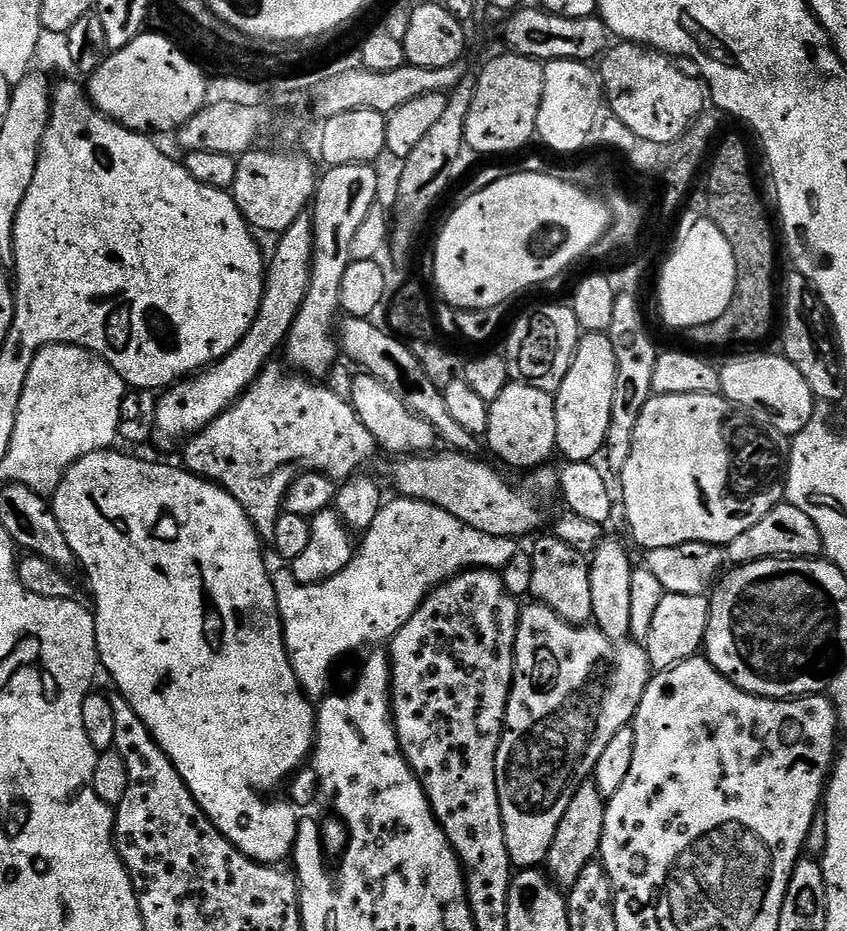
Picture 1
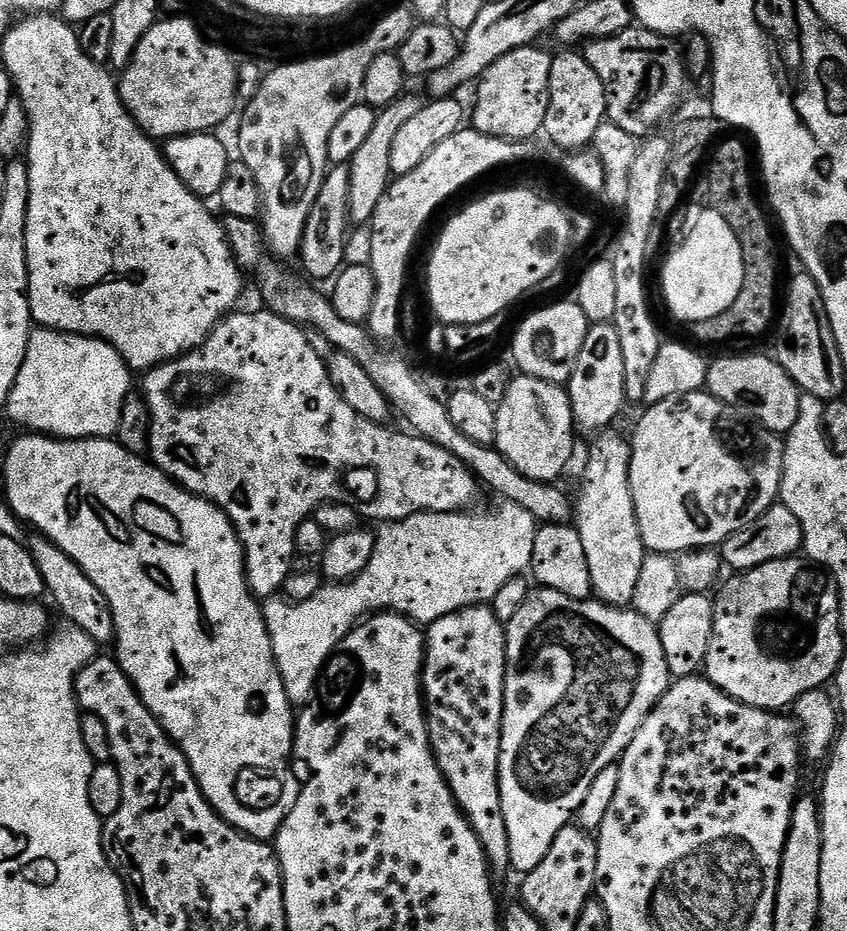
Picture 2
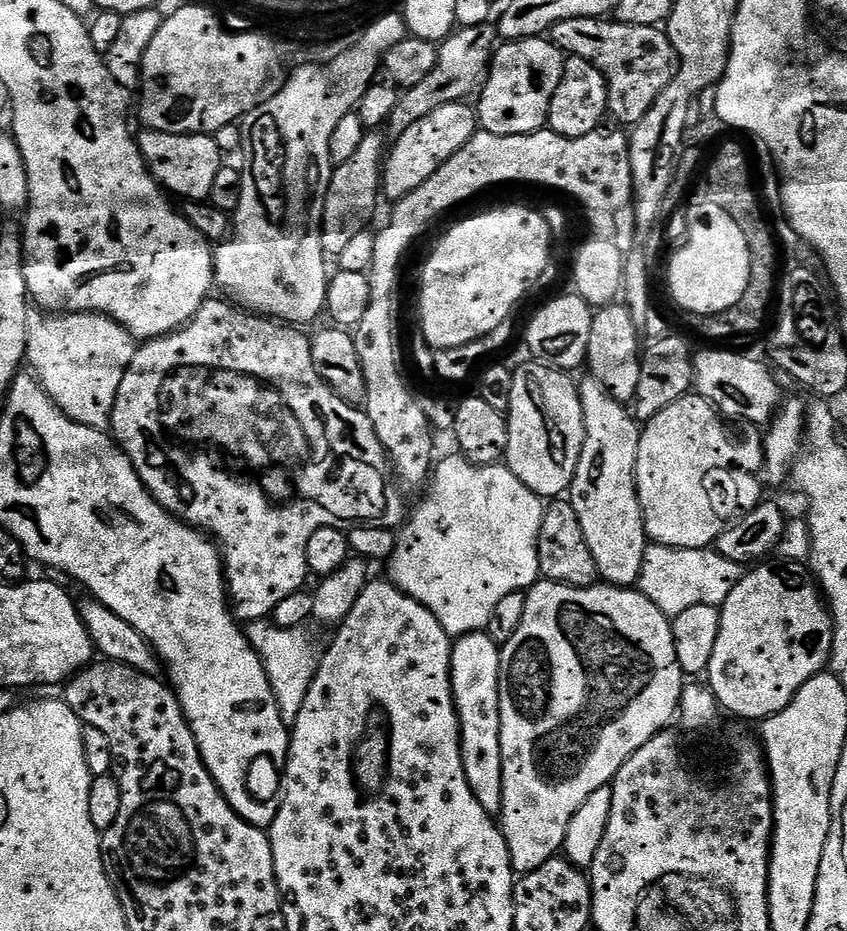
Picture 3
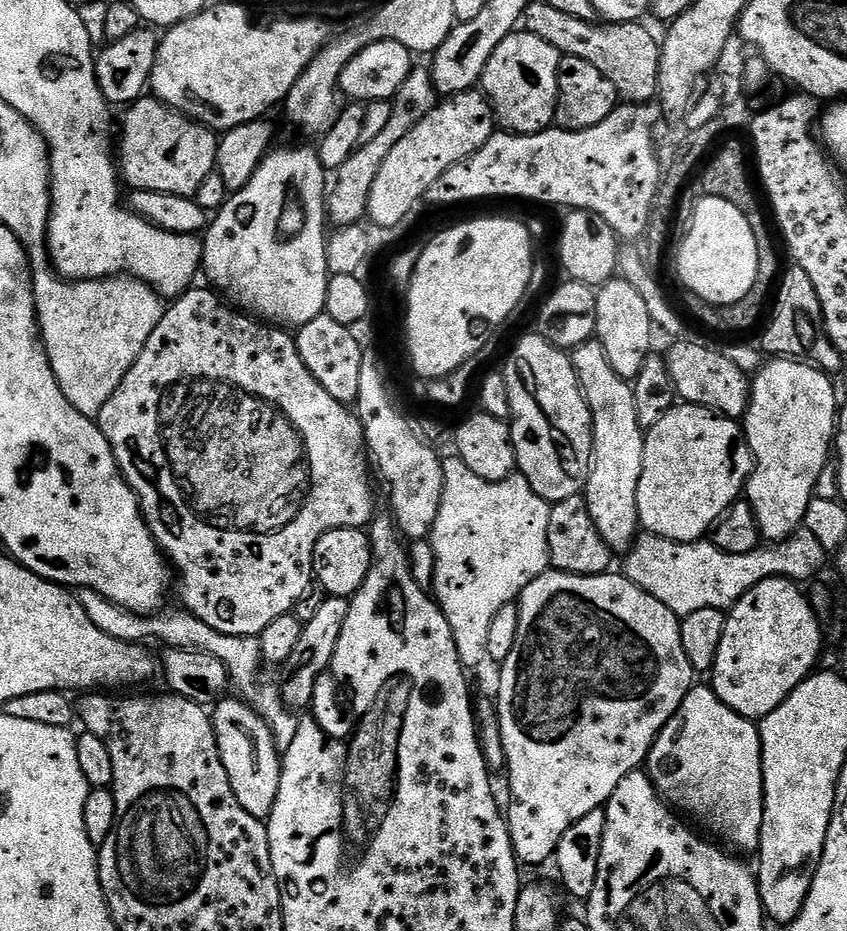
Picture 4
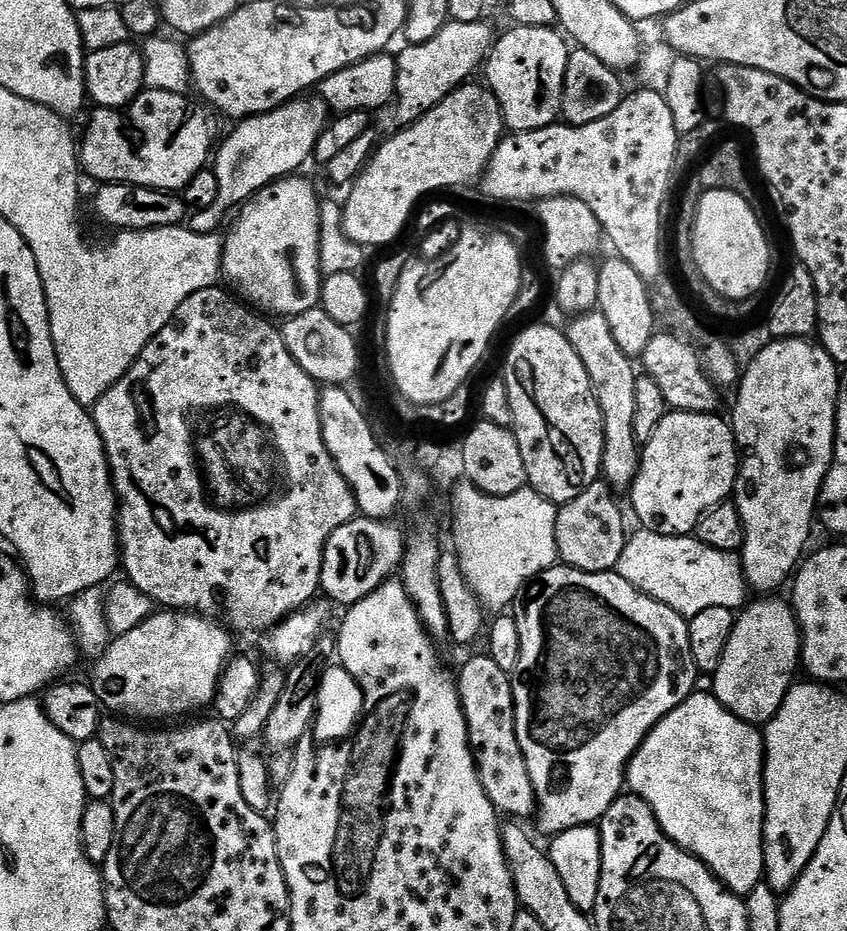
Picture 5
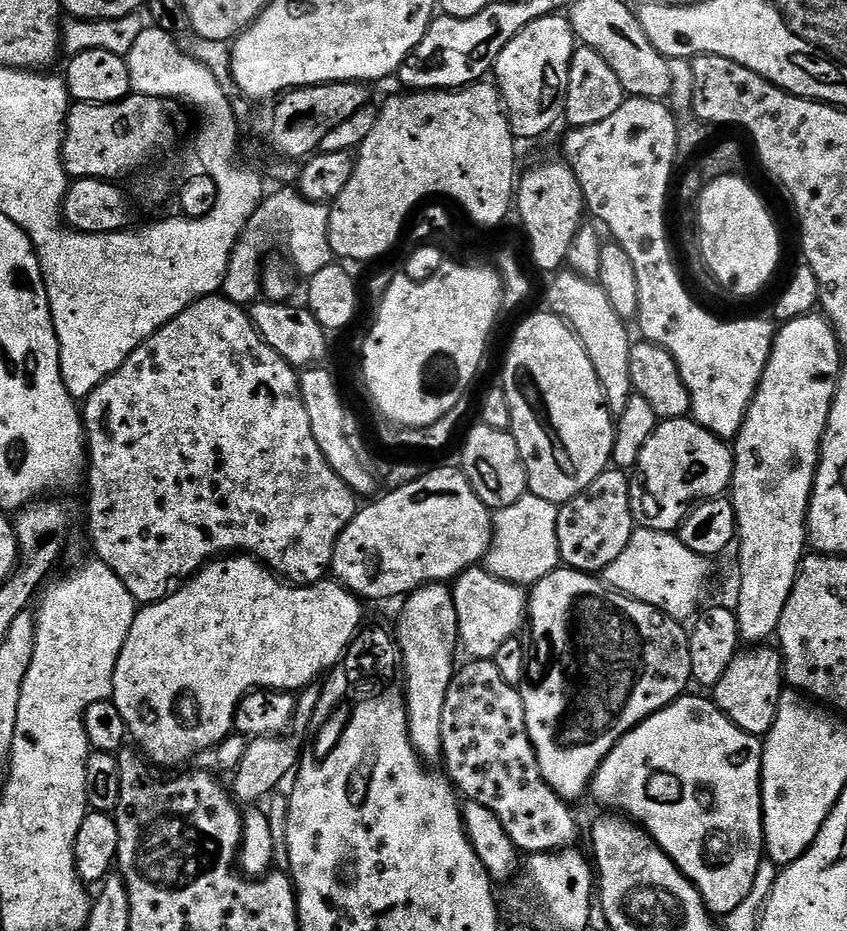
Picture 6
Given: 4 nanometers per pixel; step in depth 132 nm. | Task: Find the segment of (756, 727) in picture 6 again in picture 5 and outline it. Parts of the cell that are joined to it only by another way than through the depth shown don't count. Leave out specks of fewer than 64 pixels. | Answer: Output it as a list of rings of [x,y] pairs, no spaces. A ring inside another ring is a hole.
[[[756,598],[756,601],[749,603],[747,607],[743,609],[737,615],[736,625],[730,630],[730,638],[726,642],[726,650],[722,650],[722,658],[718,662],[716,671],[711,673],[710,680],[712,680],[712,688],[710,687],[711,695],[715,696],[716,701],[720,703],[723,708],[730,710],[737,716],[738,719],[744,720],[748,724],[754,724],[757,726],[767,725],[768,721],[774,718],[774,714],[778,714],[778,710],[782,706],[782,702],[786,698],[786,694],[792,689],[794,683],[794,677],[796,668],[801,667],[800,662],[800,627],[796,622],[796,616],[792,613],[791,603],[787,599],[784,600],[772,600],[776,598]]]

